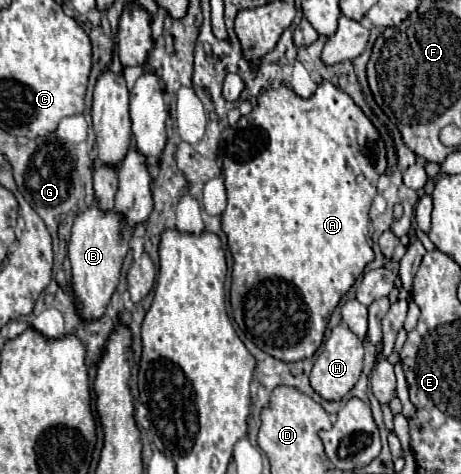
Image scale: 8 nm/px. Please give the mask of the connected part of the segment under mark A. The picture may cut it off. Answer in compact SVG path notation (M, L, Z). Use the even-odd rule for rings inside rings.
M321 81L321 83L317 85L317 91L315 91L309 99L299 97L293 89L289 89L289 87L285 87L285 85L261 93L259 99L257 99L257 109L255 109L249 117L241 117L239 123L237 123L237 127L235 127L235 131L233 131L227 139L221 141L221 145L219 145L219 155L221 155L221 161L223 161L223 175L225 175L225 187L227 187L227 209L225 209L225 213L221 215L221 226L222 230L227 233L229 251L231 251L231 255L233 255L233 281L231 281L231 291L233 291L233 303L231 303L231 309L235 311L233 319L237 321L239 329L245 333L245 337L247 337L249 341L253 341L259 349L263 349L265 353L273 355L275 359L281 359L281 361L301 361L301 359L307 359L307 357L311 357L311 355L319 349L319 345L321 345L321 341L323 341L323 335L325 335L325 329L327 329L327 321L329 321L333 309L337 307L339 299L349 291L349 287L355 283L355 279L363 273L365 265L367 265L369 261L373 261L373 249L371 249L371 245L369 245L369 241L367 241L369 209L371 209L371 201L373 201L373 197L377 195L377 181L379 181L379 177L381 177L381 175L385 173L385 169L387 169L387 149L385 149L385 143L383 143L379 131L375 129L375 125L369 121L369 117L367 117L367 115L365 115L357 105L355 105L355 101L353 101L345 91L337 89L337 87L335 87L333 83L329 83L329 81Z

